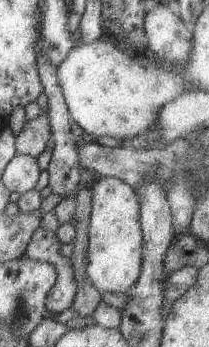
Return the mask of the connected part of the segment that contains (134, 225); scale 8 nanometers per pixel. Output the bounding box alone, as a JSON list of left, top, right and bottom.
[85,176,142,295]

